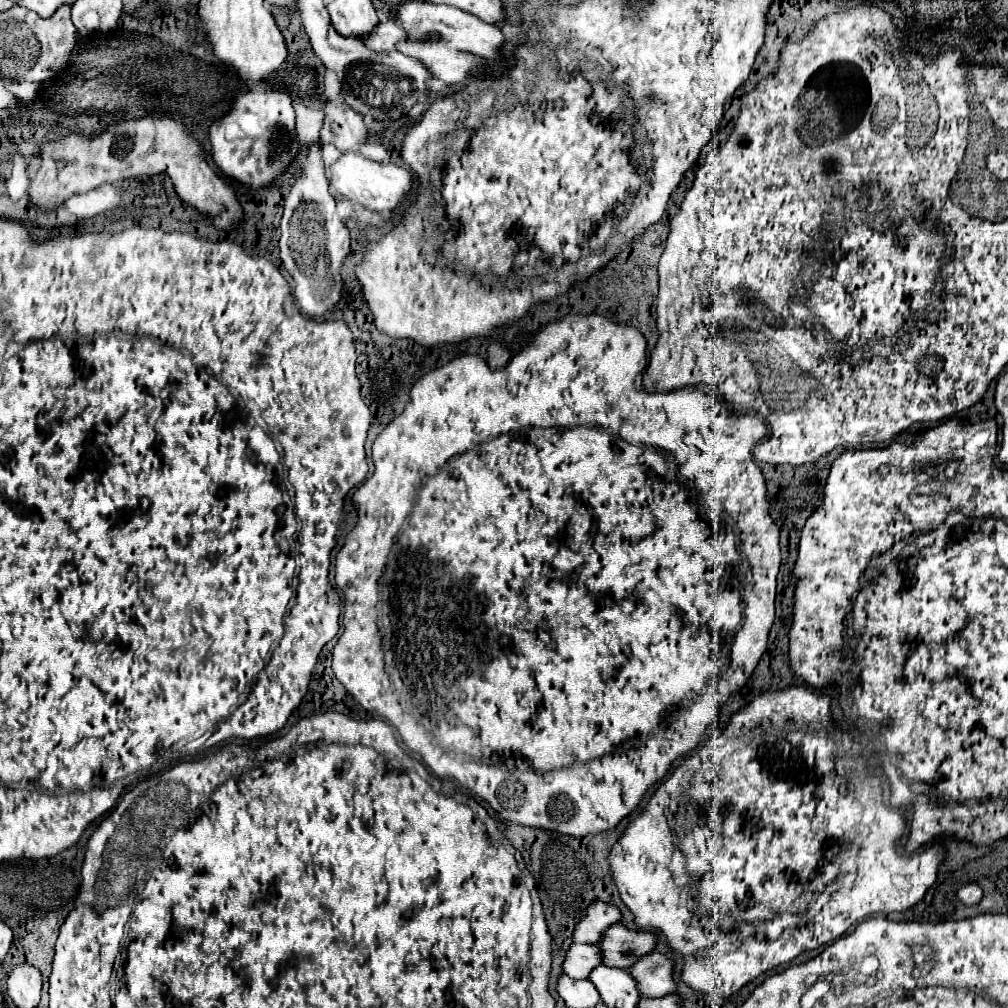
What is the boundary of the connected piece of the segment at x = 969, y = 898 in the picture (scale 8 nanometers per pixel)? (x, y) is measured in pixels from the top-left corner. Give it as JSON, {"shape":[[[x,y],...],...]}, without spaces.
{"shape":[[[966,883],[960,893],[960,901],[964,905],[976,905],[982,899],[982,889],[978,883]]]}

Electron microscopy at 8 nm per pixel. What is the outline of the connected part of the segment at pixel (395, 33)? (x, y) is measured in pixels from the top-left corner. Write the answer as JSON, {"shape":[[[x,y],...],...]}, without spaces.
{"shape":[[[380,21],[376,31],[368,39],[360,39],[372,51],[392,51],[394,45],[404,37],[404,29],[396,21]]]}

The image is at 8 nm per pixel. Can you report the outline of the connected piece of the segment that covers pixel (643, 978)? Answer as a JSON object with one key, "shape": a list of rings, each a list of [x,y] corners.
{"shape":[[[648,953],[628,969],[632,979],[636,979],[636,989],[642,997],[664,997],[674,993],[676,985],[672,981],[670,957],[660,953]]]}

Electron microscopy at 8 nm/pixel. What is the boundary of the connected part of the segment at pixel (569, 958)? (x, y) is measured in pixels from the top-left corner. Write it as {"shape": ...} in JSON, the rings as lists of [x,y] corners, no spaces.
{"shape":[[[572,943],[566,951],[562,971],[572,979],[588,979],[588,973],[600,965],[600,949],[596,945]]]}

